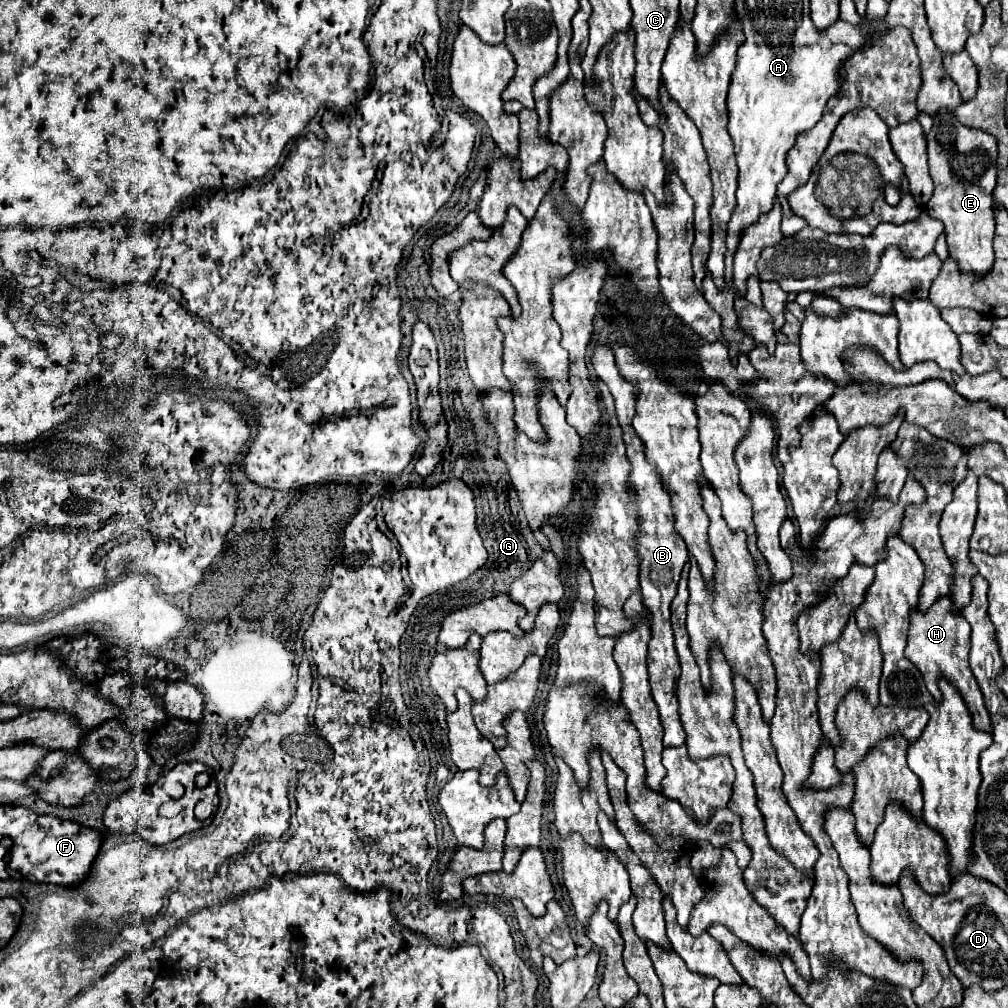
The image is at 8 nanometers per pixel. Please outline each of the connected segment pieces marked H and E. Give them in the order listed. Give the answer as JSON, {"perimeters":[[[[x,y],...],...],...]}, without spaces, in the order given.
{"perimeters":[[[[940,598],[936,600],[924,614],[918,610],[912,610],[910,614],[910,632],[908,632],[908,646],[906,646],[906,656],[912,658],[912,662],[918,666],[918,670],[922,672],[924,684],[930,690],[930,694],[934,696],[936,702],[942,700],[942,692],[938,688],[938,680],[944,678],[948,680],[962,696],[962,700],[966,702],[966,708],[970,710],[972,716],[972,724],[976,730],[982,730],[982,724],[990,724],[990,716],[988,710],[984,710],[984,700],[982,700],[982,692],[974,680],[974,674],[968,666],[968,650],[970,650],[970,642],[966,636],[970,636],[970,624],[962,618],[962,614],[954,612],[952,608],[952,600],[950,598]]],[[[950,110],[934,114],[934,126],[928,138],[928,164],[934,180],[934,194],[926,206],[926,214],[942,220],[950,256],[958,262],[962,272],[984,276],[994,264],[994,210],[992,190],[996,186],[996,138],[962,126]]]]}

